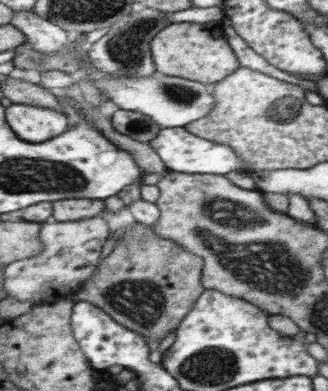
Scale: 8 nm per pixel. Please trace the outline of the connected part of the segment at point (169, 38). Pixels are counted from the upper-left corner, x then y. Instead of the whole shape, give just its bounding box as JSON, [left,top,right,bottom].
[149,24,237,84]

